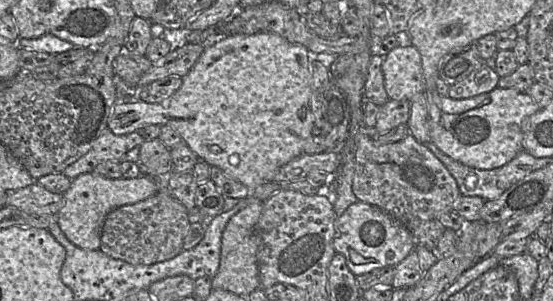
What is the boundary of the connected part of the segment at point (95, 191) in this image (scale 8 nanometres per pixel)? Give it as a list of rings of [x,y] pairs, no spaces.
[[[92,172],[84,173],[72,180],[64,194],[64,205],[57,214],[57,222],[73,244],[86,250],[98,250],[104,220],[112,210],[145,200],[158,191],[158,181],[147,174],[136,178],[110,179]]]

